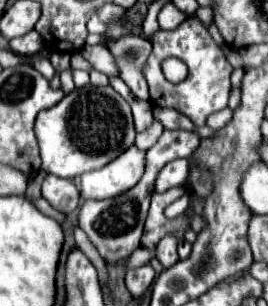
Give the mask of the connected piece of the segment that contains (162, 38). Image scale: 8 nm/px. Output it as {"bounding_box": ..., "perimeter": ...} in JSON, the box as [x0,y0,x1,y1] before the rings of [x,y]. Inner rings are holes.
{"bounding_box":[142,17,232,127],"perimeter":[[[188,17],[174,31],[158,31],[152,37],[152,47],[154,47],[152,55],[148,57],[142,73],[148,79],[150,97],[152,97],[154,105],[172,107],[172,109],[184,113],[186,117],[190,117],[190,121],[196,127],[204,127],[208,115],[228,107],[228,97],[230,97],[230,89],[232,89],[232,85],[230,85],[232,65],[226,61],[226,55],[222,53],[222,49],[214,43],[210,33],[204,29],[204,25],[196,17]],[[166,57],[178,57],[188,65],[188,77],[182,83],[172,85],[170,81],[164,79],[160,63]]]}

